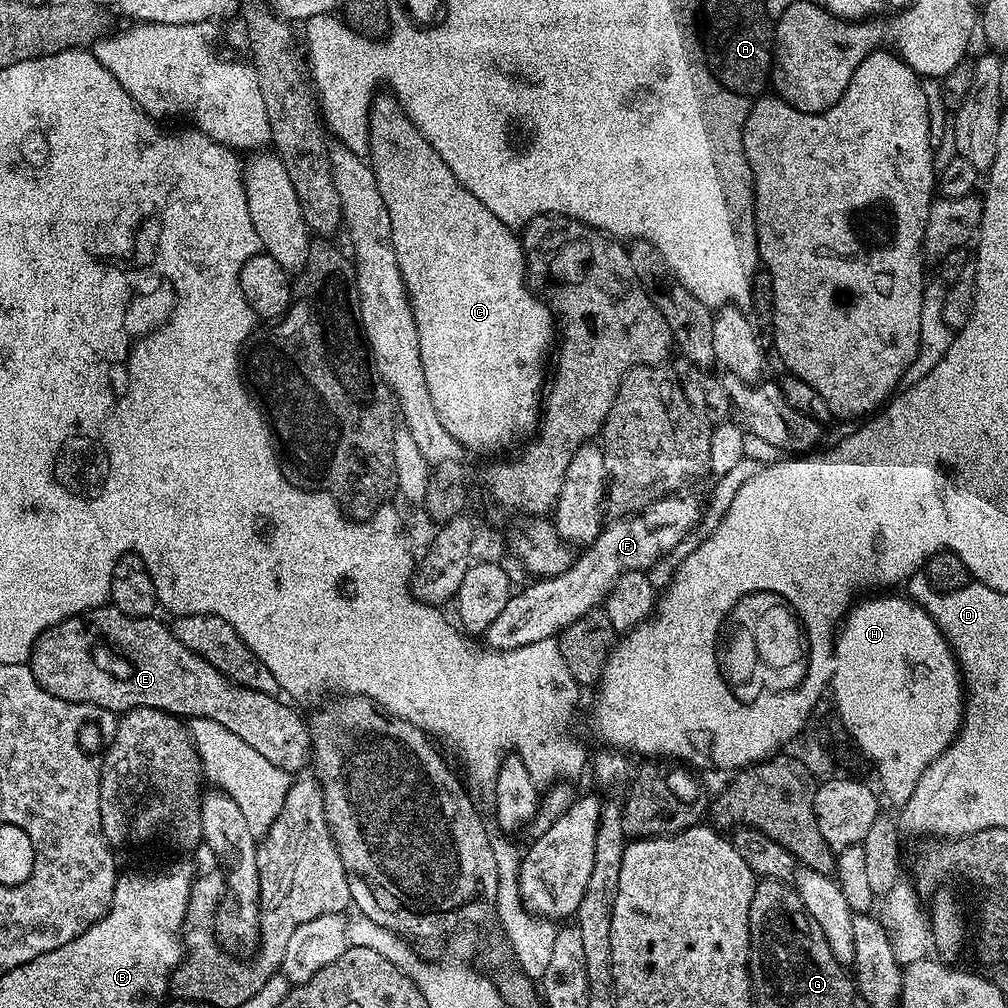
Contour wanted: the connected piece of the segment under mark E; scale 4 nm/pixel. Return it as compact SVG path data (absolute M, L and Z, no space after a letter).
M105 606L103 608L91 608L82 616L71 616L61 622L55 624L54 627L48 628L36 639L36 644L32 648L30 657L30 667L34 678L42 686L42 690L46 690L50 694L54 694L54 698L62 698L66 702L78 702L79 704L93 704L99 708L109 708L114 713L123 714L131 708L157 708L163 712L168 712L172 716L181 718L210 718L214 722L218 722L222 726L226 726L226 730L230 730L230 734L238 734L238 738L242 738L242 742L246 742L246 746L251 746L253 750L258 750L258 754L262 754L262 758L274 762L274 766L278 766L282 770L286 770L289 774L300 774L305 767L309 767L312 758L312 736L308 733L308 725L305 717L300 717L291 703L283 704L279 695L271 696L270 694L262 694L258 690L250 690L246 686L236 684L233 680L223 676L221 672L214 666L210 666L210 662L206 662L196 653L191 652L186 646L182 646L182 642L178 642L178 638L172 633L171 627L167 623L156 620L152 616L127 616L118 611L117 608Z

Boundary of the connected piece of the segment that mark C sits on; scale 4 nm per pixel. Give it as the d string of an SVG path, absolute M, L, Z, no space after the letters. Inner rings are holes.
M391 94L377 95L372 101L372 107L368 114L368 156L376 181L378 190L382 190L382 202L386 202L386 210L390 210L390 226L392 227L392 241L396 251L396 261L400 267L400 273L404 284L408 288L408 295L412 302L412 313L418 326L418 346L422 358L422 370L426 374L426 390L430 390L430 398L434 398L434 410L438 410L438 418L450 434L454 434L464 449L472 452L496 452L499 448L508 448L519 436L531 437L537 431L541 421L542 393L546 388L546 376L544 380L544 363L549 363L548 351L554 348L554 341L558 336L558 320L553 309L530 287L526 279L524 266L524 246L521 237L513 229L507 228L500 219L470 190L466 190L454 178L450 166L442 162L438 150L426 142L426 138L414 126L414 122L404 113L404 107L396 101Z

